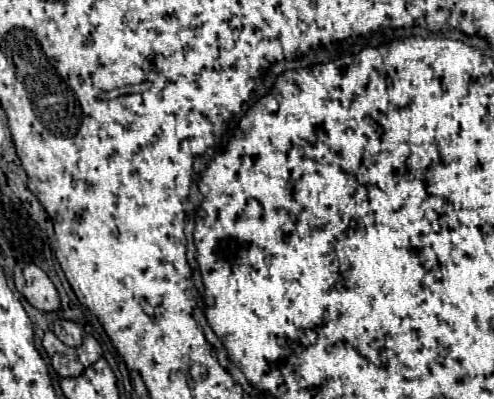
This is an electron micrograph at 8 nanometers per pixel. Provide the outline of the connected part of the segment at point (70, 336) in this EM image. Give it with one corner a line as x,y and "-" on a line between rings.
57,320
53,330
55,330
55,334
59,336
59,340
61,340
65,346
77,348
77,346
81,346
81,342
83,342
83,328
77,326
77,324
71,322
71,320

